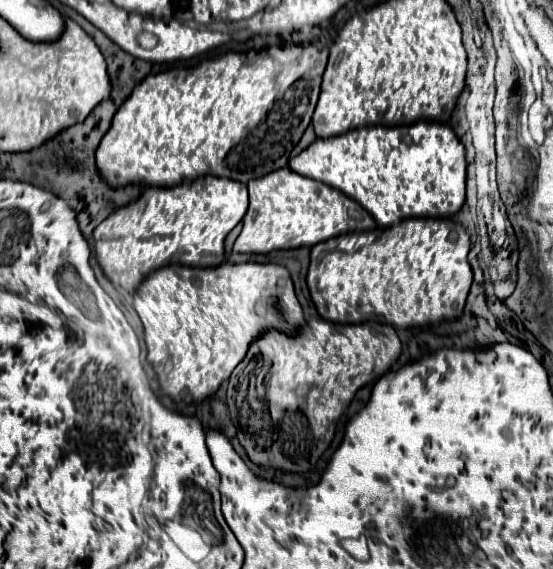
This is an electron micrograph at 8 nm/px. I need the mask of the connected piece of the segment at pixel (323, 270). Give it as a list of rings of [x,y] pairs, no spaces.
[[[405,218],[387,228],[349,232],[315,244],[311,248],[307,284],[317,312],[325,320],[339,324],[379,320],[399,328],[423,326],[461,316],[473,282],[473,270],[467,260],[469,250],[471,238],[467,230],[453,218]]]

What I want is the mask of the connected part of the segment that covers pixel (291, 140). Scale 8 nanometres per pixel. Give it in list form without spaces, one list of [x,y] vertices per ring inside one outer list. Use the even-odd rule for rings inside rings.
[[[285,44],[249,52],[225,52],[191,68],[179,66],[147,76],[135,86],[131,96],[117,110],[111,130],[99,144],[95,158],[99,170],[103,170],[103,178],[117,188],[131,182],[171,186],[191,182],[207,172],[211,176],[239,180],[243,184],[251,178],[263,176],[261,162],[265,166],[273,166],[273,162],[279,164],[283,158],[289,160],[291,150],[311,124],[327,58],[327,46],[319,48],[315,44]]]

